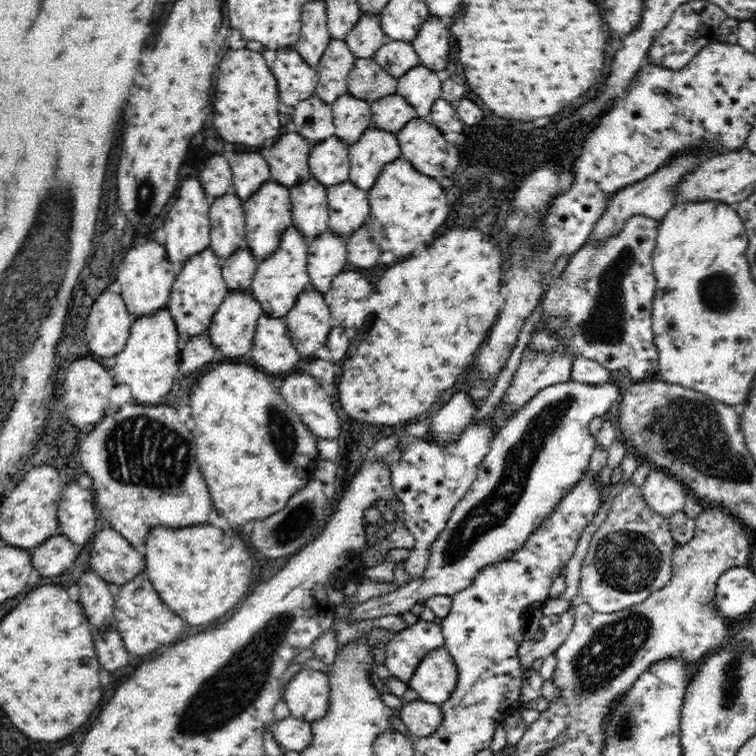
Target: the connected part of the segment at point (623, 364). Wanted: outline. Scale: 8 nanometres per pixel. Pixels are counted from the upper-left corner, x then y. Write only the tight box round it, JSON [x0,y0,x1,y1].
[537,215,662,381]

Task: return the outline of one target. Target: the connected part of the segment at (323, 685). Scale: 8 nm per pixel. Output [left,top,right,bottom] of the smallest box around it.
[283,668,330,722]

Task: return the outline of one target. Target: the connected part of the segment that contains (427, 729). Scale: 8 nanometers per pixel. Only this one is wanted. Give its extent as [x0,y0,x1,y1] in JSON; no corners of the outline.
[396,699,443,739]

